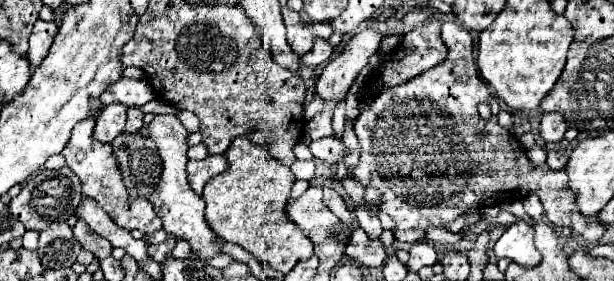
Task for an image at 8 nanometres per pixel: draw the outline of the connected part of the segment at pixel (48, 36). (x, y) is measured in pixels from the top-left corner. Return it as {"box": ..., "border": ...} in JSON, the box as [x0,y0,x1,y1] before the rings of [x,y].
{"box":[27,20,57,66],"border":[[[45,20],[35,22],[35,28],[29,38],[29,52],[27,52],[27,56],[31,56],[33,66],[37,66],[45,58],[45,54],[53,44],[55,34],[57,34],[55,22],[45,22]]]}

